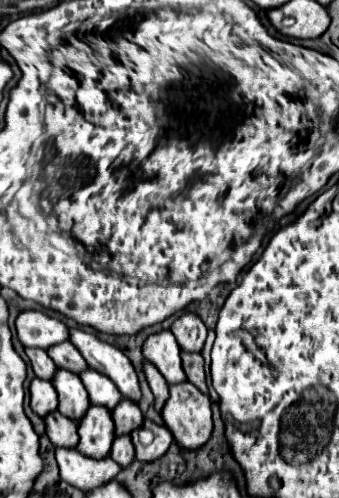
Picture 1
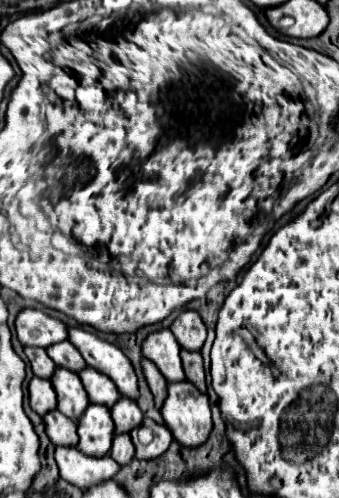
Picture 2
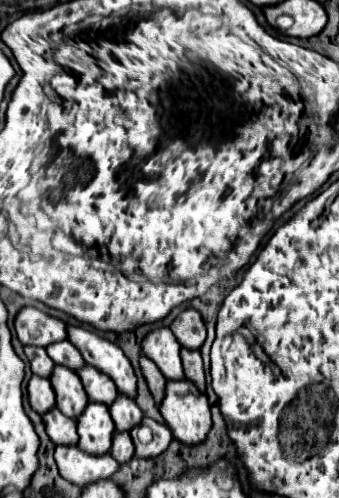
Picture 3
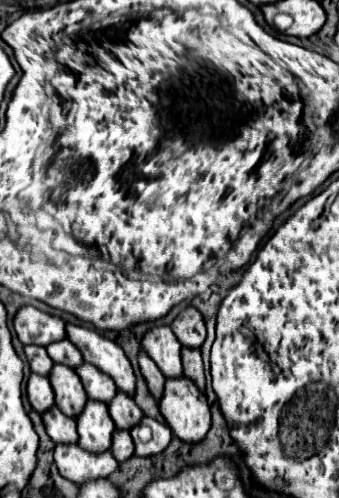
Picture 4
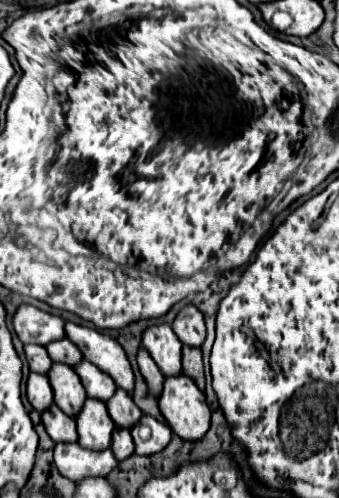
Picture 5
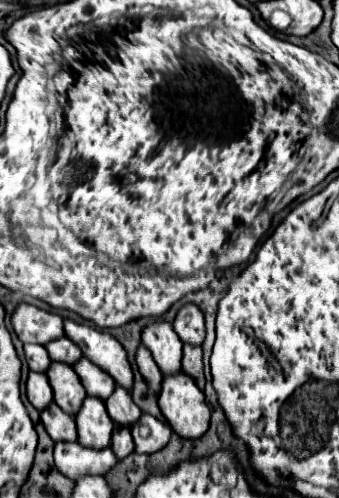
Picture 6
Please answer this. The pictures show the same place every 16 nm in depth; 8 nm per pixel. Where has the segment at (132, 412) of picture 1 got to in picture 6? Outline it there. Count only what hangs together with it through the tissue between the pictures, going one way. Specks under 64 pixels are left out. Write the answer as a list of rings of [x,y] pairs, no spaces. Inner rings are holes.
[[[116,384],[112,396],[106,400],[106,408],[110,418],[120,426],[132,426],[142,416],[142,410],[134,404],[130,392],[120,384]]]

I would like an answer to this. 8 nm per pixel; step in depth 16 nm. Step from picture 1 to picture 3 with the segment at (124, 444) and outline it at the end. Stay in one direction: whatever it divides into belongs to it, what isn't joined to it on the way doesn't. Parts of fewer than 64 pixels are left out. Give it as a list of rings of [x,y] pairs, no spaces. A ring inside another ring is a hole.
[[[116,432],[112,438],[112,456],[116,456],[116,462],[124,464],[124,460],[130,460],[134,456],[134,444],[128,432]]]

